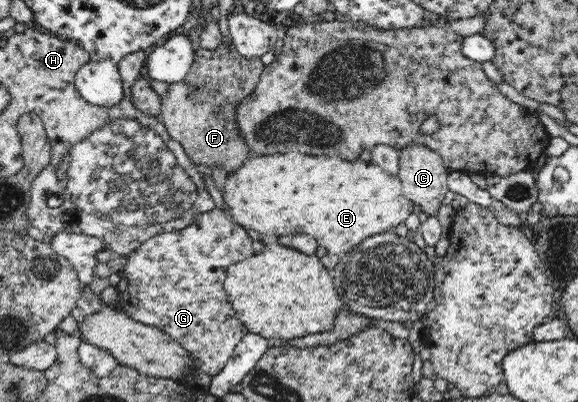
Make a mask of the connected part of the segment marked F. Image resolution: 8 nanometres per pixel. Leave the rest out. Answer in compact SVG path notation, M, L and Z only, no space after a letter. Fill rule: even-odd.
M219 45L214 50L198 50L194 67L178 83L169 85L168 92L161 99L162 121L170 137L184 148L186 155L194 164L222 166L228 174L238 169L248 157L252 157L244 138L238 132L236 107L244 97L248 97L260 79L265 65L259 57L244 58L236 52L234 46Z

